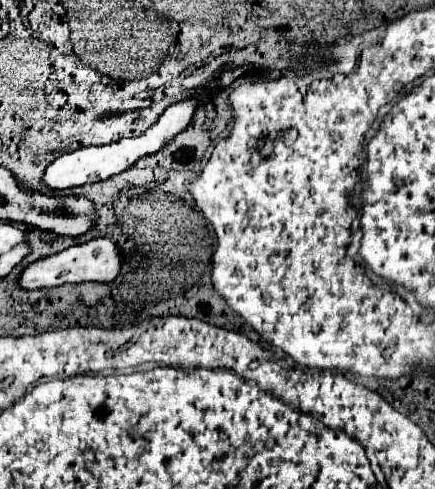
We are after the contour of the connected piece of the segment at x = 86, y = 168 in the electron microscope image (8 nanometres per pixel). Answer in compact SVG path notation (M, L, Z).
M207 83L205 85L205 91L201 95L195 95L195 97L187 97L179 103L173 103L169 105L161 115L159 119L149 127L145 129L139 137L125 137L117 143L109 143L109 145L103 145L103 147L81 147L77 151L71 151L67 155L61 155L59 159L55 159L47 171L45 171L45 185L49 189L67 189L67 187L77 187L77 185L85 185L85 183L97 183L97 181L103 181L103 179L109 179L125 169L129 169L135 161L147 157L147 155L153 155L157 151L161 151L169 141L173 141L179 133L183 133L185 129L189 129L193 125L193 117L195 117L195 111L197 107L203 107L207 105L213 95L217 95L217 89Z

